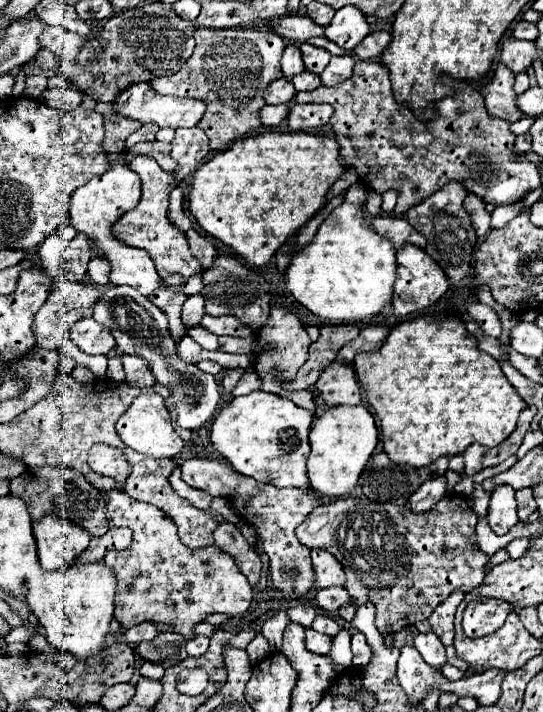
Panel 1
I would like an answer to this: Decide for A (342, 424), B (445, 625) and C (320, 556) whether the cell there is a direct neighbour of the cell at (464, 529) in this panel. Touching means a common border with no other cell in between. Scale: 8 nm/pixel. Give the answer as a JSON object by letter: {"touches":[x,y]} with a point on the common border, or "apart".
{"A":{"touches":[338,497]},"B":{"touches":[446,598]},"C":{"touches":[335,559]}}

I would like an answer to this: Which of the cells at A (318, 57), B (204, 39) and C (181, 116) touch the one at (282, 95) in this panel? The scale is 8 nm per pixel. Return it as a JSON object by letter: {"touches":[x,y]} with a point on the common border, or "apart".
{"A":"apart","B":{"touches":[267,86]},"C":"apart"}

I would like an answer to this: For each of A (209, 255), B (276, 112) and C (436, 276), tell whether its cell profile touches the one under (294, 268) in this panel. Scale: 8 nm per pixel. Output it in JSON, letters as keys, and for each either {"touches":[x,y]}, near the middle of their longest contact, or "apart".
{"A":"apart","B":"apart","C":{"touches":[395,279]}}

